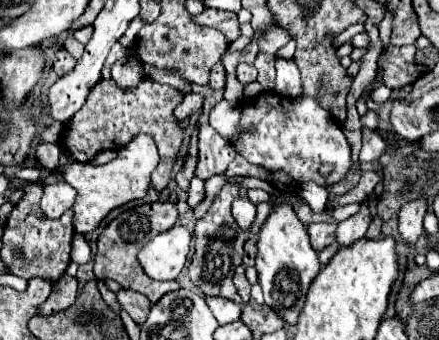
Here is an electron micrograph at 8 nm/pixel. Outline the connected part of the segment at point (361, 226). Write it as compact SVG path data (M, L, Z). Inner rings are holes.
M361 205L361 211L345 221L341 221L337 225L337 233L335 233L335 239L339 243L339 247L351 247L355 241L363 239L365 237L365 231L371 223L371 217L369 217L369 209L365 205Z

